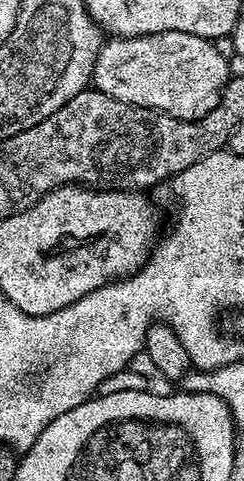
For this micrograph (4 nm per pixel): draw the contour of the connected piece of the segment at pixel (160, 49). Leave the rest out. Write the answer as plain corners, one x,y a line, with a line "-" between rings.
163,31
153,35
111,38
101,47
92,81
98,91
114,100
137,105
139,108
169,113
179,119
194,119
201,112
200,108
197,108
197,97
207,98
223,89
219,84
223,68
217,66
217,53
221,50
214,41
184,31

